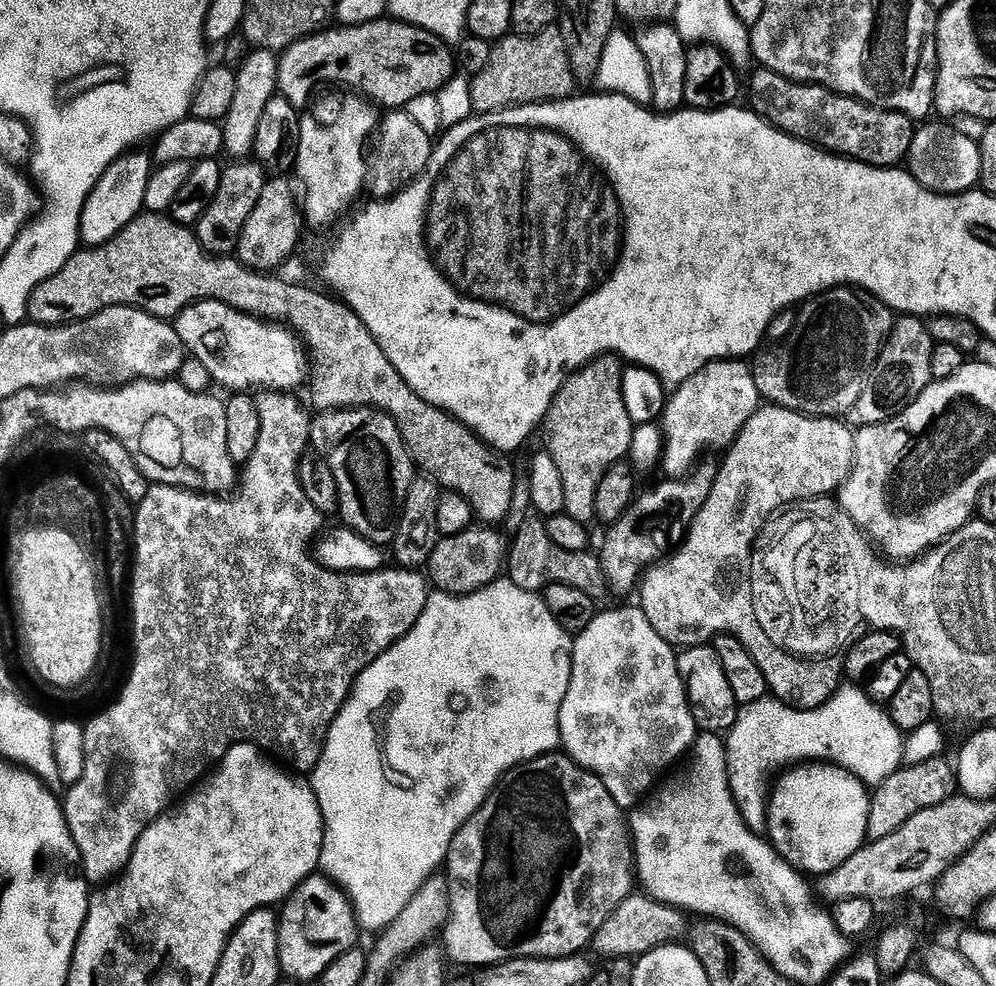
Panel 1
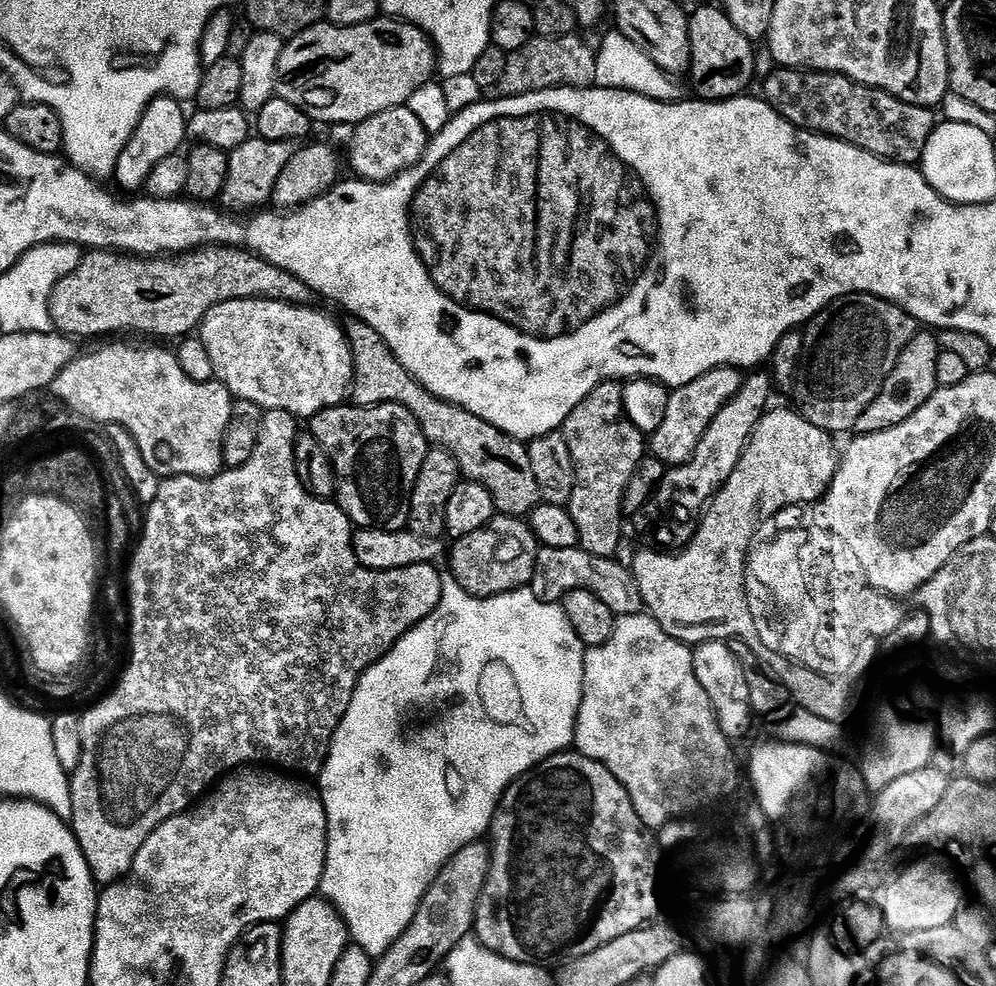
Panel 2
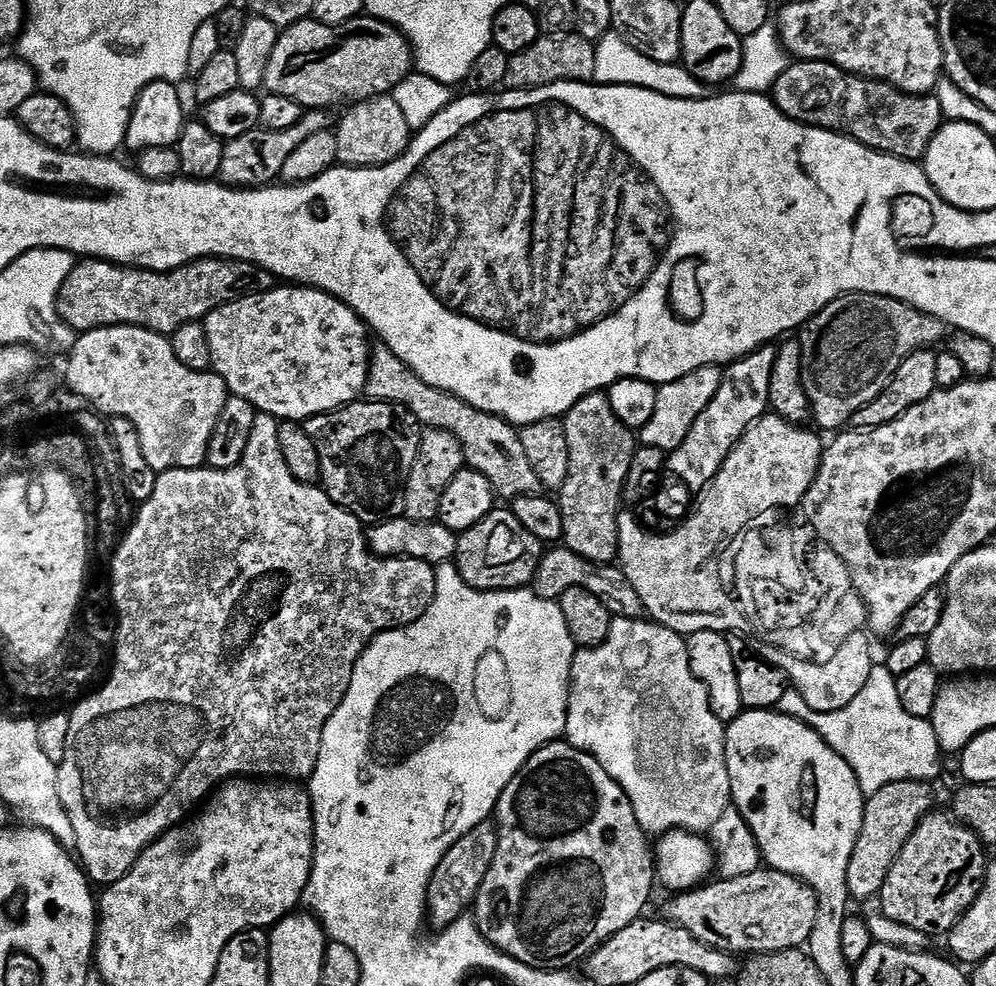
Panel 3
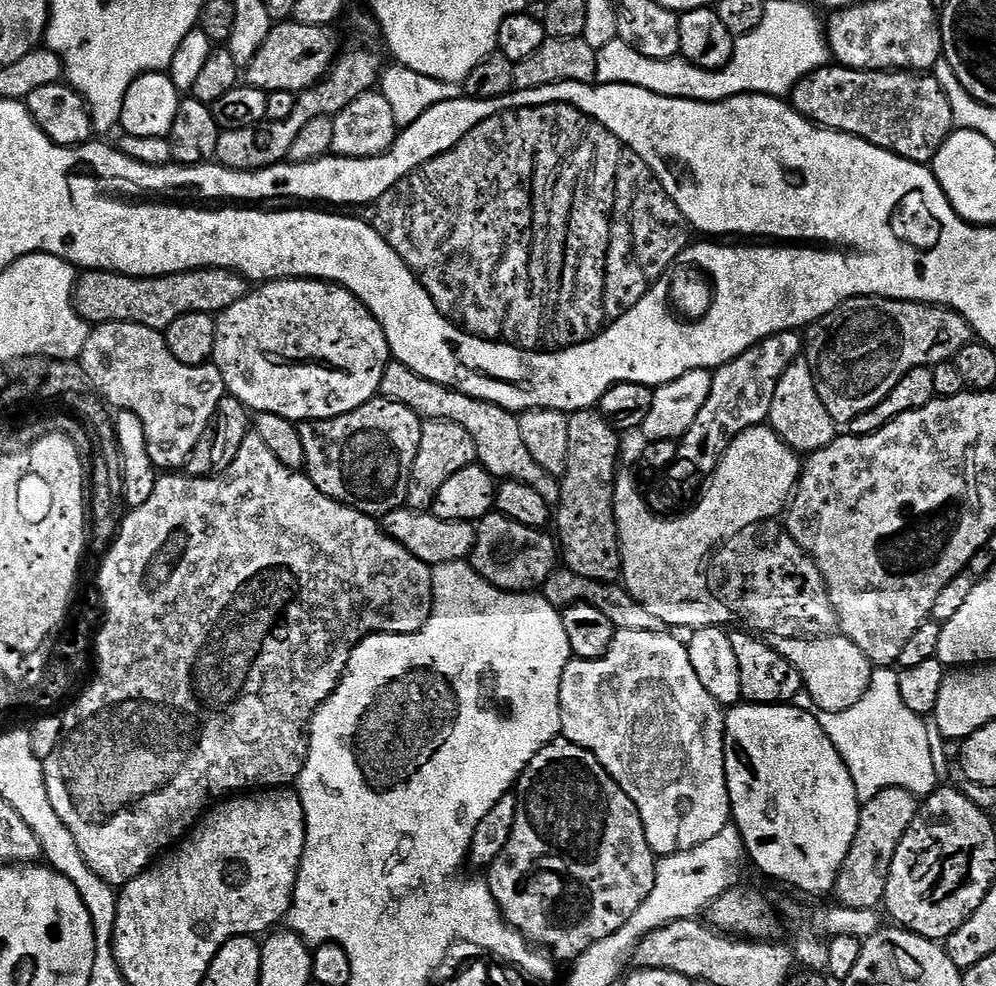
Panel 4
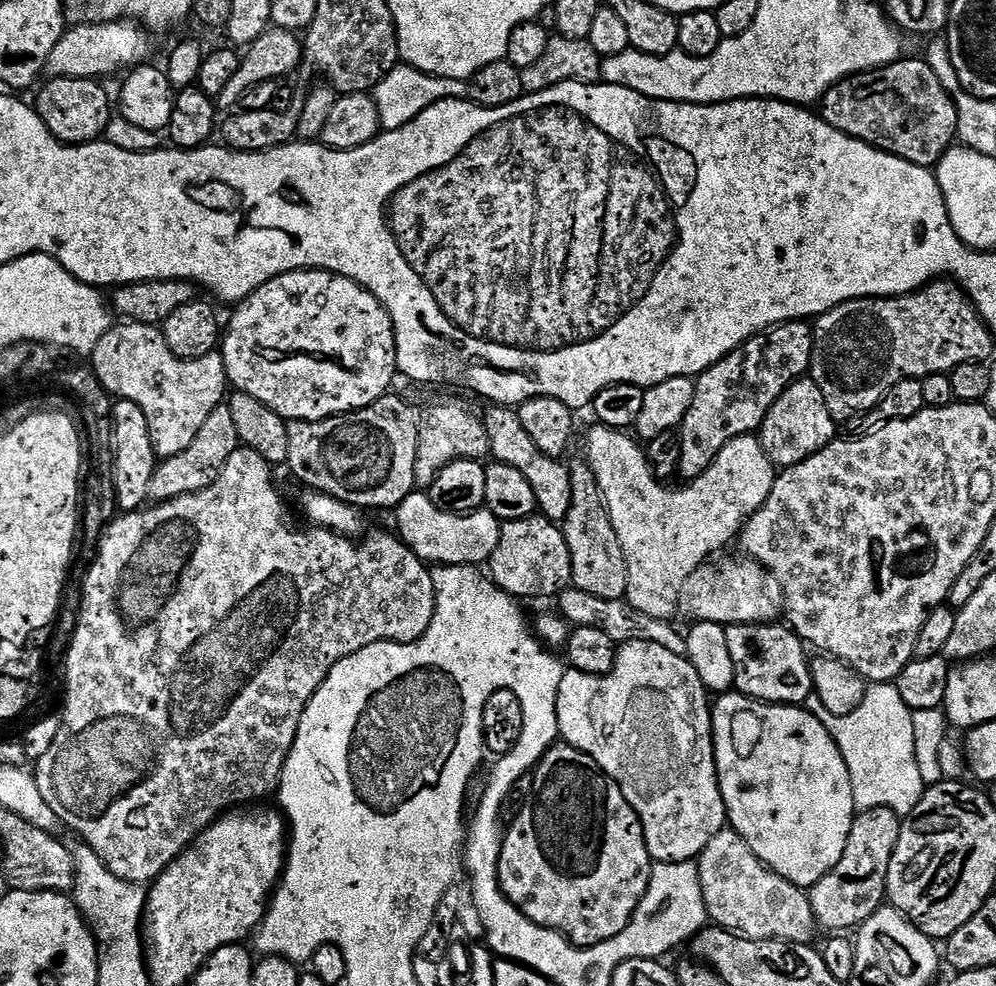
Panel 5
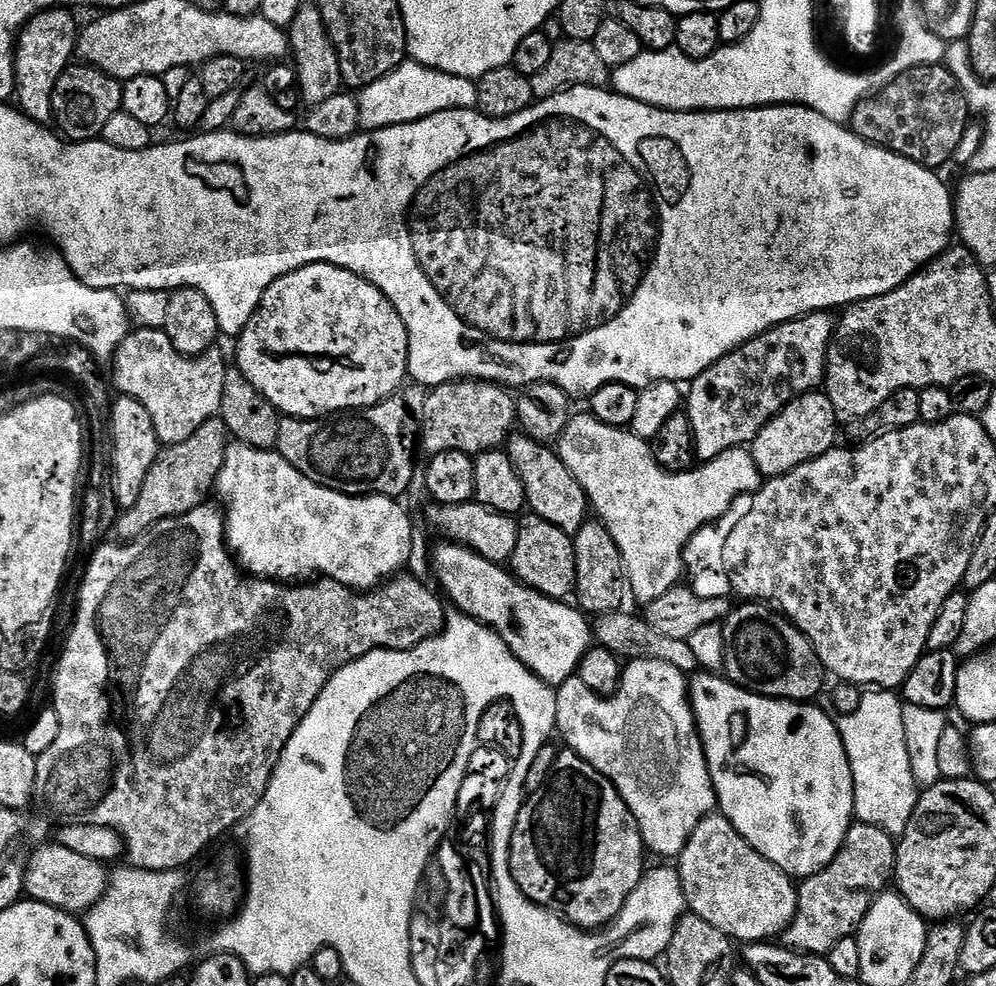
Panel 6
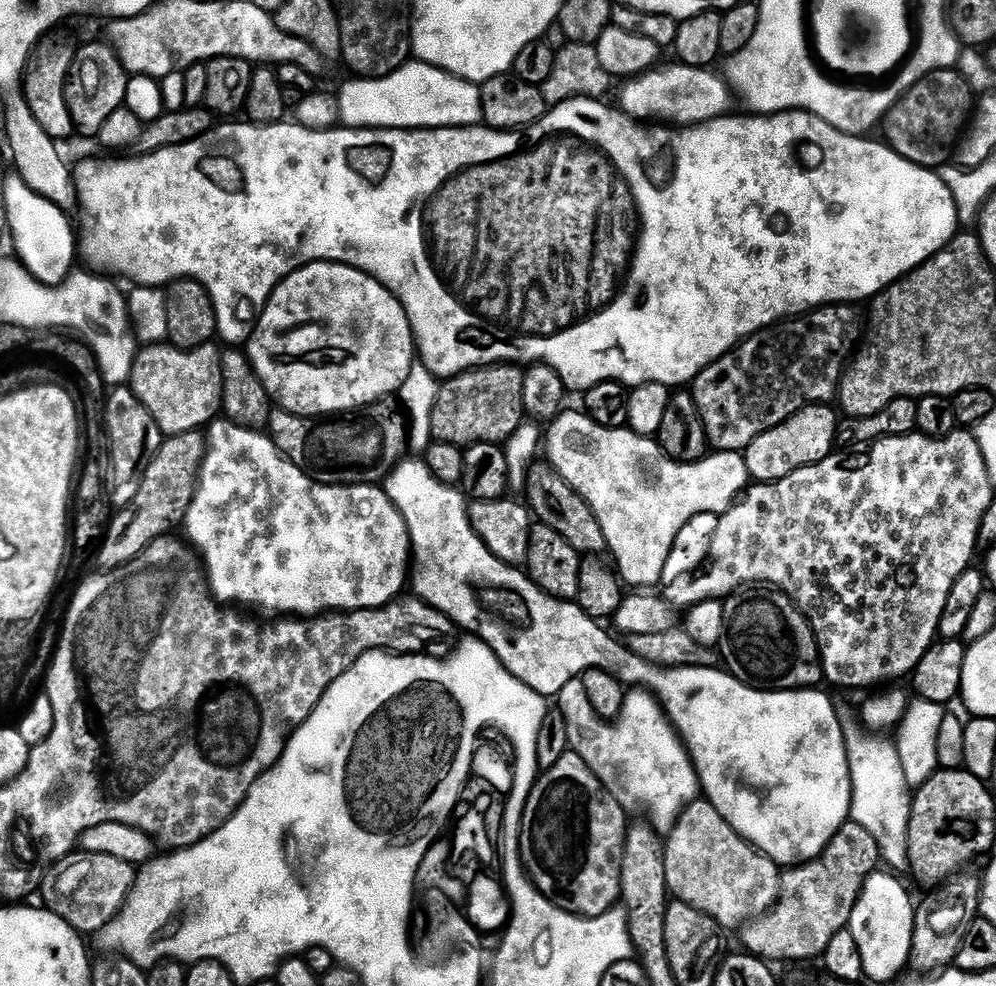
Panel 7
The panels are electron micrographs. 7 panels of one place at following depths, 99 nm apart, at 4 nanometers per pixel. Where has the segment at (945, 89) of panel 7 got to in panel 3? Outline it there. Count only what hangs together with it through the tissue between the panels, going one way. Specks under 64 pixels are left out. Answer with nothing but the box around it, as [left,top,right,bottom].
[770,60,946,162]

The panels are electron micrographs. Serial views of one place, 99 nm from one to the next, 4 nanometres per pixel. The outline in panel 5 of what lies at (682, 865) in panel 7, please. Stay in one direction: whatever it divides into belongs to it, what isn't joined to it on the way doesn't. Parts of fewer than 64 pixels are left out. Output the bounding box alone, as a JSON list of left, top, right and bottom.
[698,827,820,944]

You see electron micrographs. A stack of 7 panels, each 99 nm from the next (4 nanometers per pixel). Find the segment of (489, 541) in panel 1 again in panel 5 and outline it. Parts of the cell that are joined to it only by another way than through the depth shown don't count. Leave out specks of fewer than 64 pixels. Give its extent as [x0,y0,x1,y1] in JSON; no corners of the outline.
[488,516,572,600]

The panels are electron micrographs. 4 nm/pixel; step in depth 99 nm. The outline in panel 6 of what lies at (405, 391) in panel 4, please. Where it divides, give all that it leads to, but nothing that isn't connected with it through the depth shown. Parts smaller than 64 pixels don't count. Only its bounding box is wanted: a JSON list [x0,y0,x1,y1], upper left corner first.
[506,434,590,534]

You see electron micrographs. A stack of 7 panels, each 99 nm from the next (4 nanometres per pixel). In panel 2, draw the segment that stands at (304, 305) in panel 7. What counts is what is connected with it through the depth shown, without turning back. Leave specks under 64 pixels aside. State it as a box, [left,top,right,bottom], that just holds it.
[198,300,350,418]

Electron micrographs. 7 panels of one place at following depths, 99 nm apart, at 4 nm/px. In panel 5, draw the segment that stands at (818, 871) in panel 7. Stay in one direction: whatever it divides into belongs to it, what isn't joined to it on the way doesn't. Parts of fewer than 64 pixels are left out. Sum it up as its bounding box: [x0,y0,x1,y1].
[810,808,902,934]

